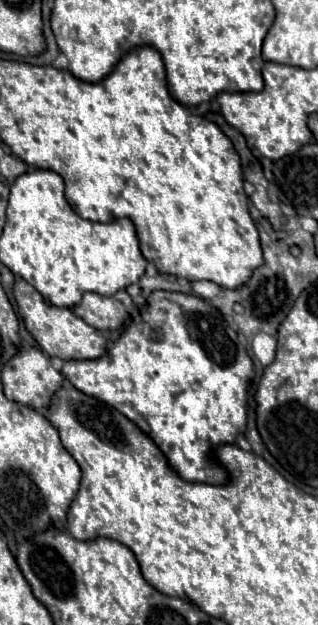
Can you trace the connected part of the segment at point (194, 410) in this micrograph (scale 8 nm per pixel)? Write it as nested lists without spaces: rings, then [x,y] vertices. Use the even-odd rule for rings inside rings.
[[[156,290],[140,308],[140,316],[142,318],[134,318],[124,328],[124,332],[112,342],[112,348],[100,358],[64,362],[64,378],[68,378],[80,392],[110,404],[134,422],[156,442],[170,468],[178,472],[180,478],[208,484],[226,482],[226,470],[216,462],[210,462],[208,452],[220,444],[234,442],[234,438],[246,428],[246,388],[254,376],[250,356],[220,310],[198,296]]]

